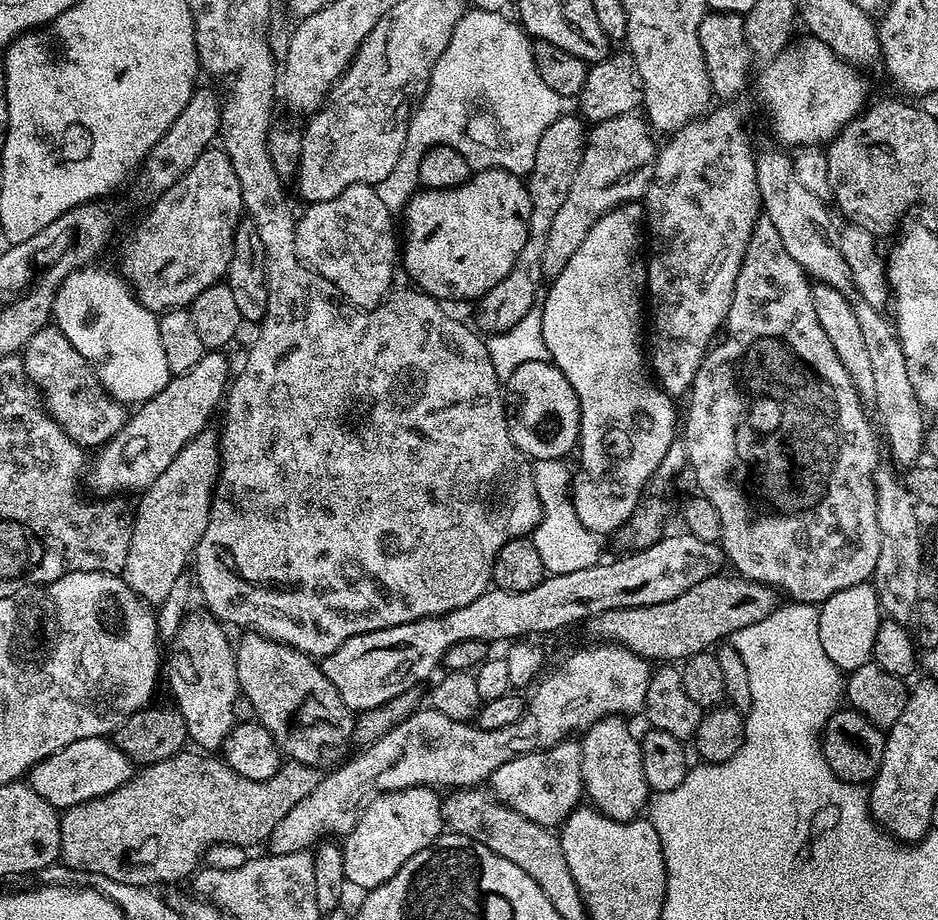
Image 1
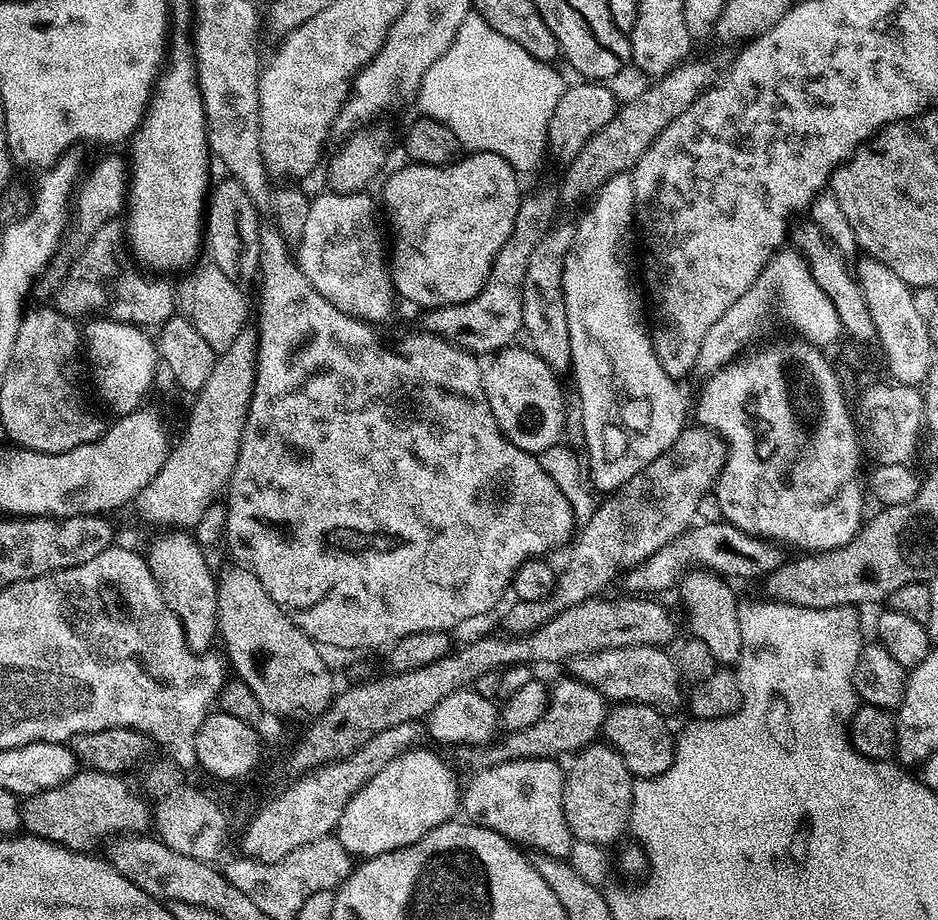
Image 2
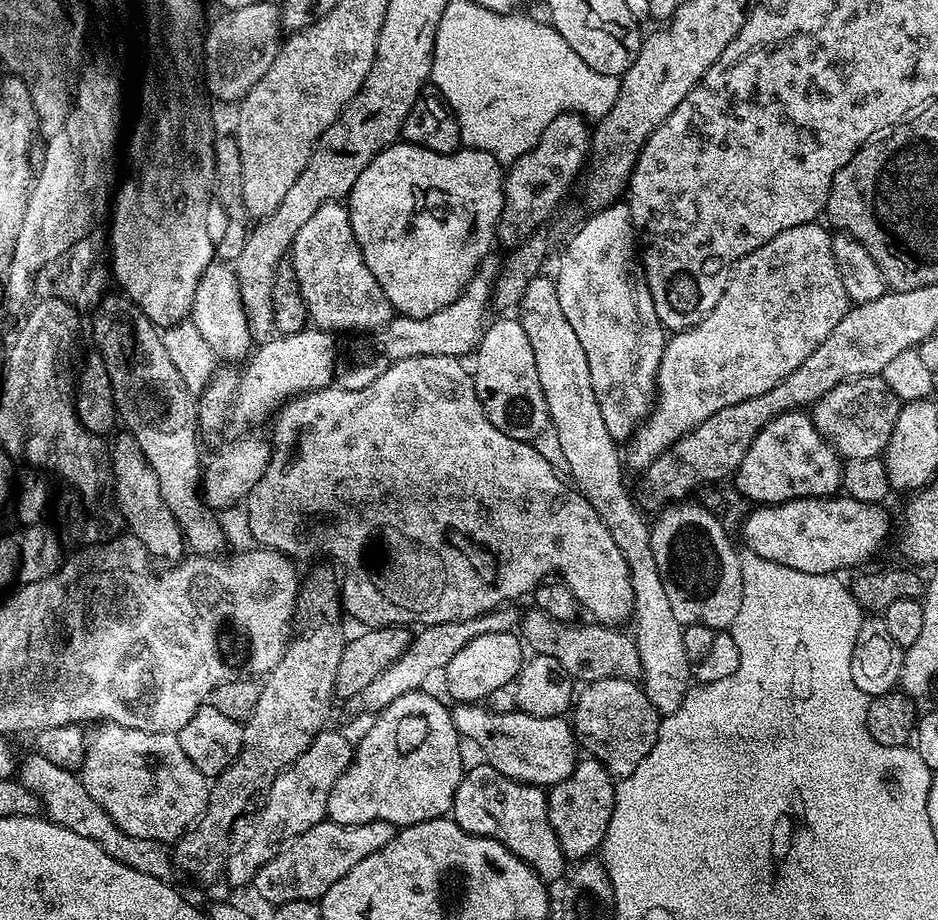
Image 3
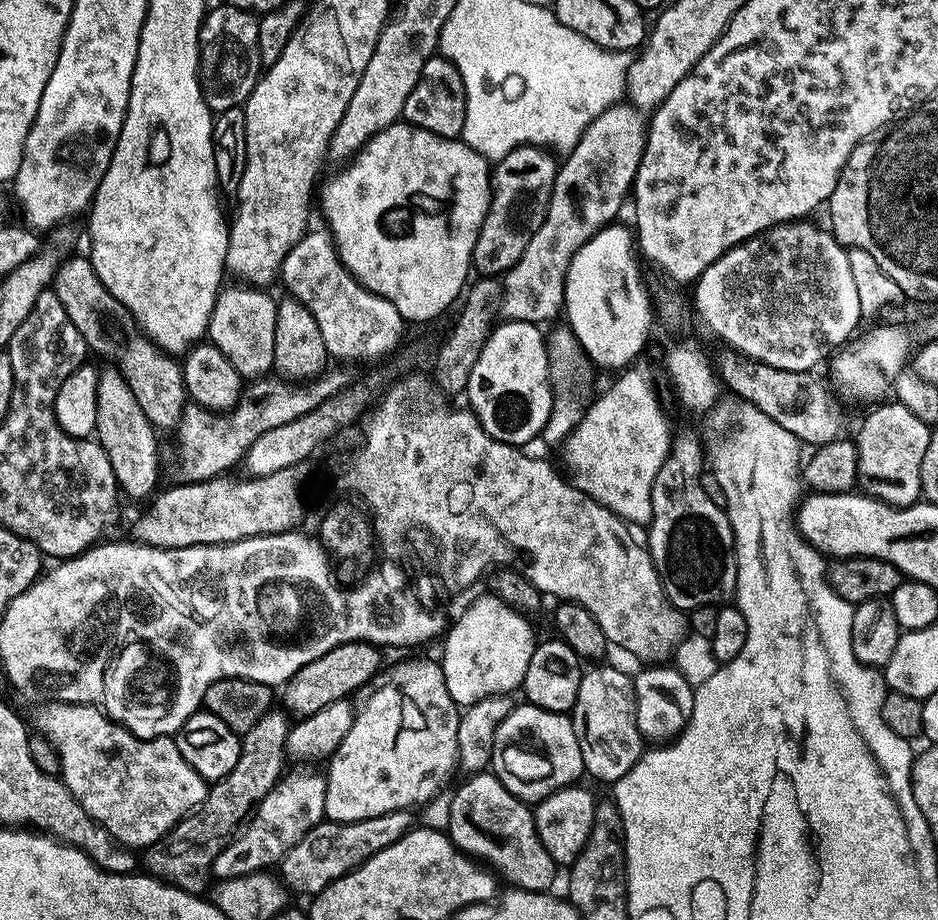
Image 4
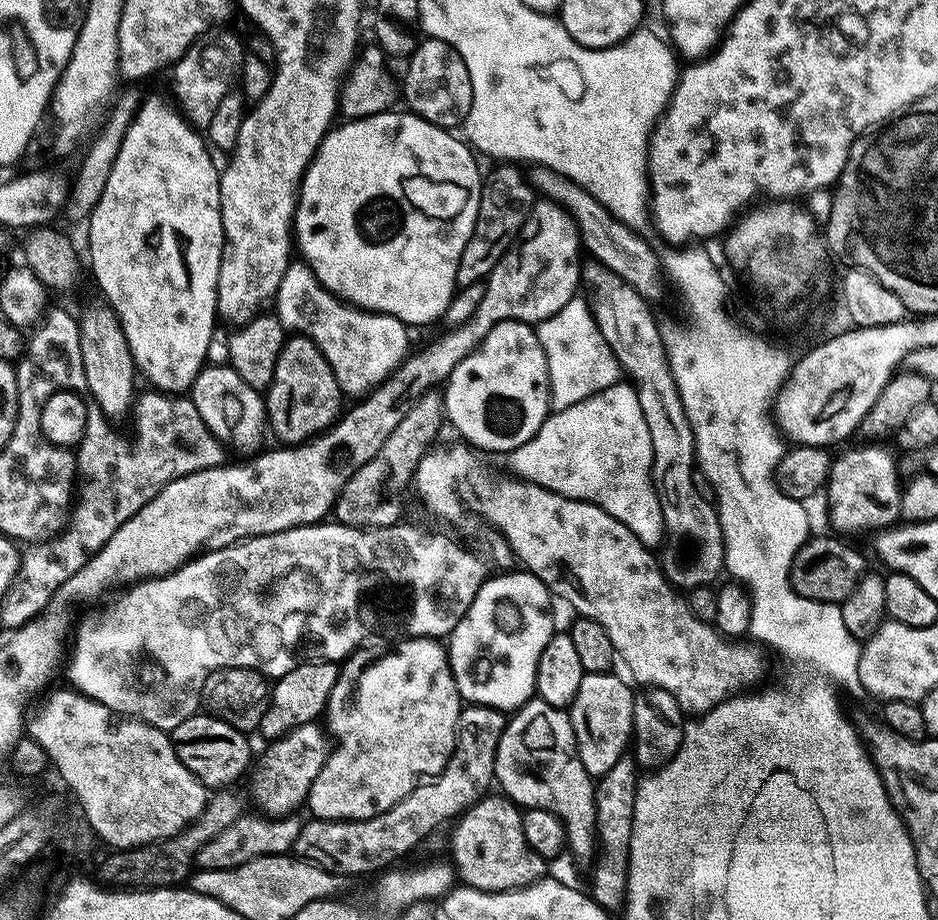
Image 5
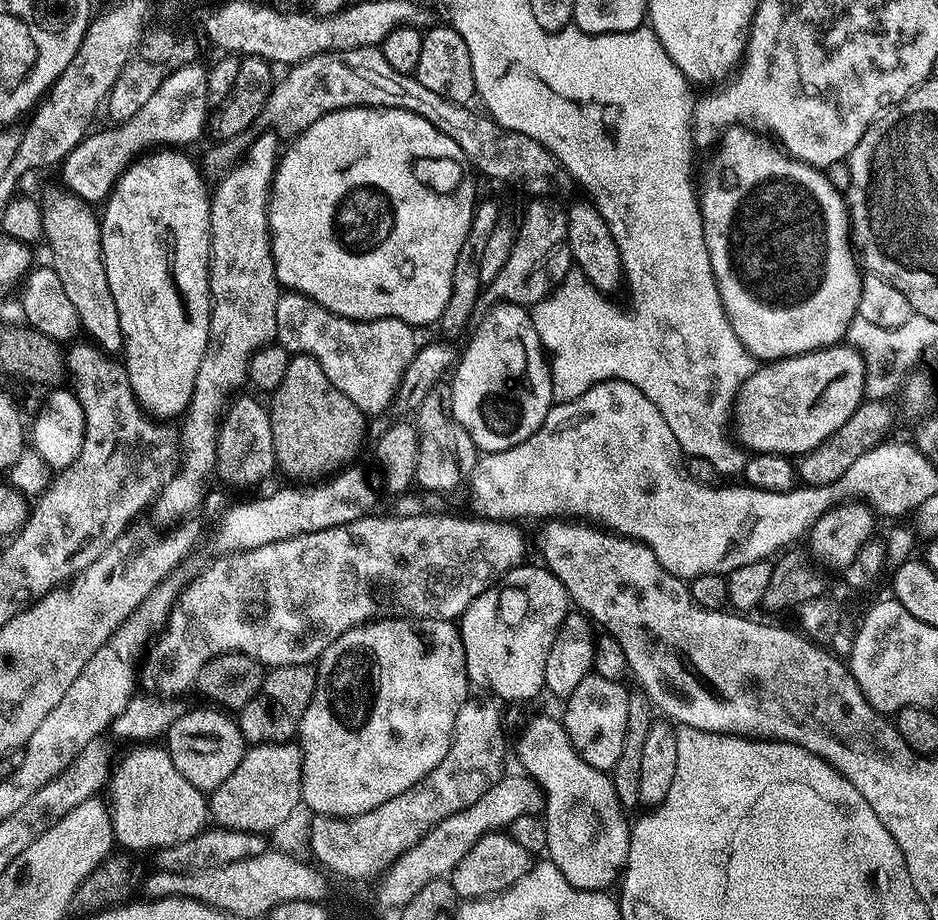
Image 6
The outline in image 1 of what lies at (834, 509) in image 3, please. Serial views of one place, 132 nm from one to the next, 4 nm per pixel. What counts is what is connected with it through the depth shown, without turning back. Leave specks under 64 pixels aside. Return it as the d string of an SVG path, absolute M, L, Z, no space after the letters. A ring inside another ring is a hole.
M680 530L677 536L664 534L660 539L648 547L637 547L629 556L620 556L617 560L601 562L590 566L586 570L574 570L574 574L545 575L534 590L511 592L495 586L489 587L470 606L462 606L450 610L444 616L424 616L421 620L406 622L402 626L390 626L382 630L370 630L366 634L358 634L354 638L346 638L338 650L323 657L319 666L334 682L338 694L346 702L346 706L353 713L359 714L374 706L382 706L390 702L390 698L398 698L398 694L413 691L432 671L443 665L446 650L454 646L454 642L463 640L504 640L516 642L521 638L532 638L535 632L556 632L567 624L576 624L587 621L599 612L614 610L615 608L633 608L634 606L654 606L658 602L670 602L670 598L678 598L678 594L686 594L690 586L698 586L702 578L710 578L725 567L726 557L719 543L703 541L692 536L687 530Z

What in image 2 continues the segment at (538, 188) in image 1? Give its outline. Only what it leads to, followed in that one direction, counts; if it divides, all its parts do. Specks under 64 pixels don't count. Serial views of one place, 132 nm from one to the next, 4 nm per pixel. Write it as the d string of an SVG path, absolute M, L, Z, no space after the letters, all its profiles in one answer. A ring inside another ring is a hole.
M555 187L540 188L529 196L527 193L518 206L514 230L510 230L510 238L506 246L498 250L494 258L494 266L482 290L472 300L425 311L423 331L434 332L444 340L451 340L459 348L471 352L477 358L487 357L509 347L515 341L512 339L518 334L521 335L523 329L523 282L530 254L551 230L557 219L556 207L561 207L561 204L562 201Z

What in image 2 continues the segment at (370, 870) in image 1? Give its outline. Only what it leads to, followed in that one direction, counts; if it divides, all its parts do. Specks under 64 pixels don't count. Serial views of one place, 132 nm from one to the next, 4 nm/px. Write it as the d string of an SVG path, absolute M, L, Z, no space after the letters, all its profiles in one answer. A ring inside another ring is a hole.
M413 746L395 756L390 762L386 762L386 766L382 766L382 770L374 774L374 778L367 780L352 795L350 802L346 802L342 810L342 816L338 818L334 835L354 858L386 854L410 846L418 842L418 838L430 834L430 830L449 823L461 804L462 784L461 781L456 781L451 766L438 753L431 752L428 746Z

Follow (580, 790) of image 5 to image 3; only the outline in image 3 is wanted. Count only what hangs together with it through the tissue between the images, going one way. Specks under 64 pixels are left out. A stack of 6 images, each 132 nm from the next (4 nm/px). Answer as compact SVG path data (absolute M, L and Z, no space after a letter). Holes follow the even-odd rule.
M476 702L457 703L451 714L461 737L480 744L485 761L511 780L551 788L576 768L578 741L571 723L563 717L538 718L519 710L499 713Z

